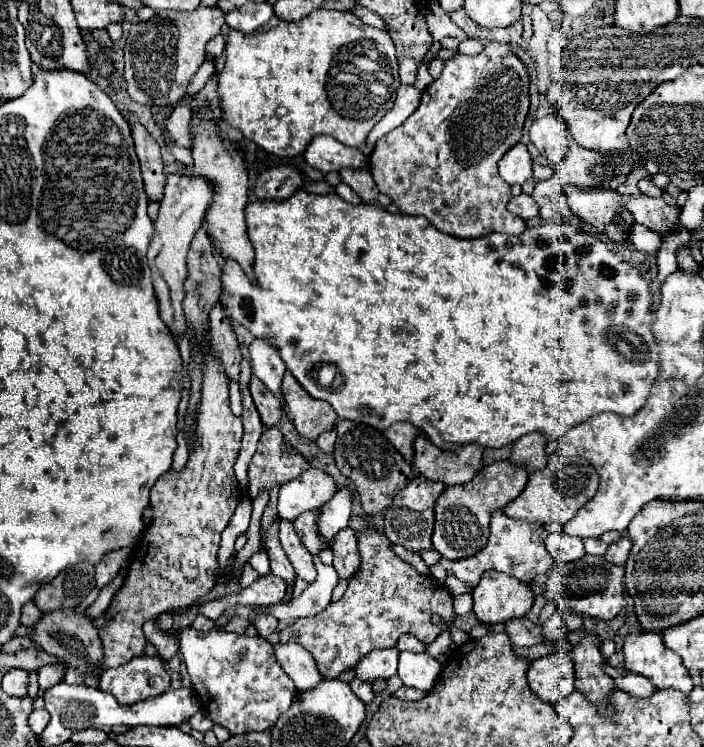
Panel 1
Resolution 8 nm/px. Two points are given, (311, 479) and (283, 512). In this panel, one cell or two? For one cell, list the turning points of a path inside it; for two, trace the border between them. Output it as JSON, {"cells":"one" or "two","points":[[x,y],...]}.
{"cells":"one","points":[[299,491],[284,510]]}

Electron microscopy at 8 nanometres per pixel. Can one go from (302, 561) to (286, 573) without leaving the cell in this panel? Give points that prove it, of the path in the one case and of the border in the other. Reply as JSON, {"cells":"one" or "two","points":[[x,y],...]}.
{"cells":"two","points":[[278,521],[277,537],[288,560],[292,563],[297,577]]}

